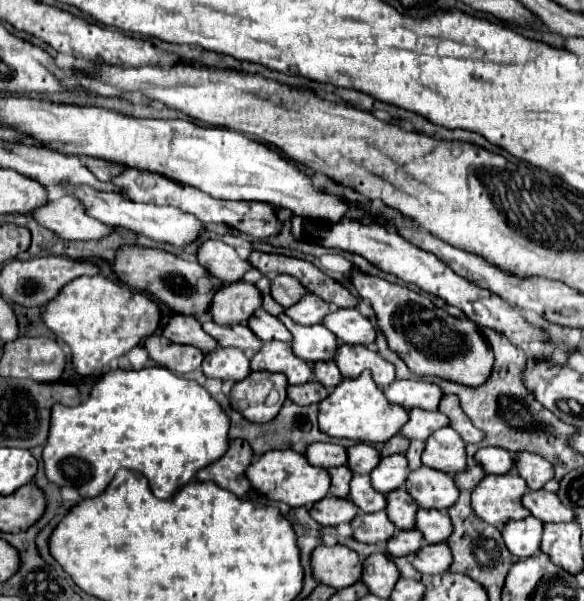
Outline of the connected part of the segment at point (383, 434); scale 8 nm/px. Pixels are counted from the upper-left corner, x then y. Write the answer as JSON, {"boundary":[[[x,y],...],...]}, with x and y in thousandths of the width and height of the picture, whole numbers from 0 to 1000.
{"boundary":[[[623,616],[610,629],[589,629],[555,666],[545,672],[545,709],[548,719],[575,729],[599,729],[610,735],[661,735],[682,722],[685,709],[699,699],[699,686],[685,672],[661,666],[658,652],[640,639],[634,619]]]}

